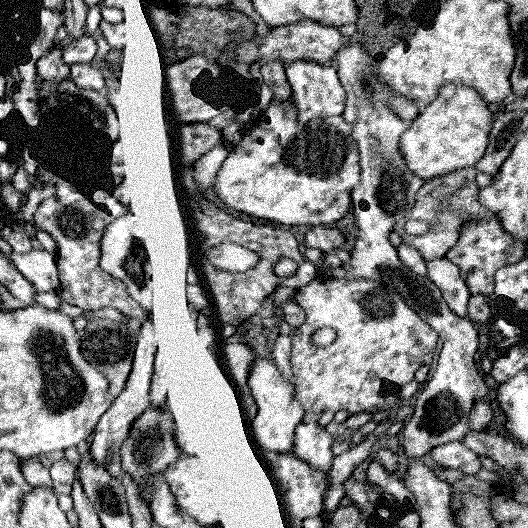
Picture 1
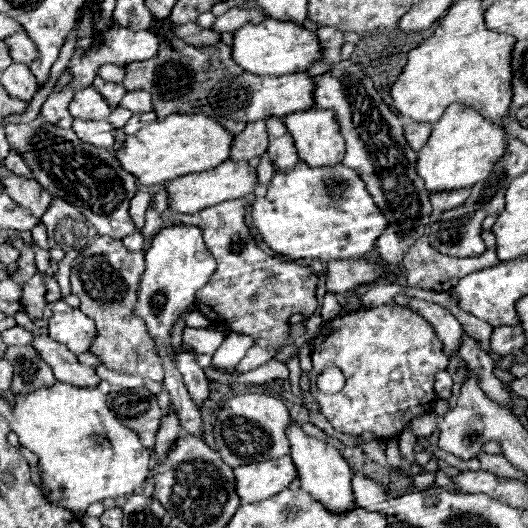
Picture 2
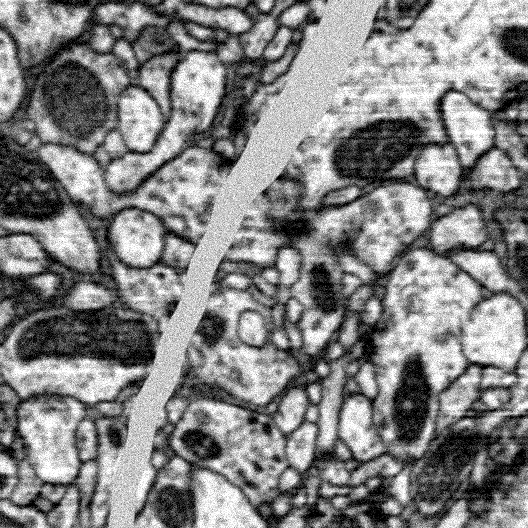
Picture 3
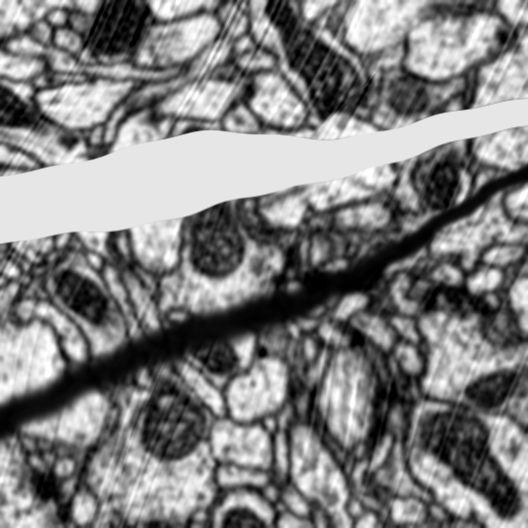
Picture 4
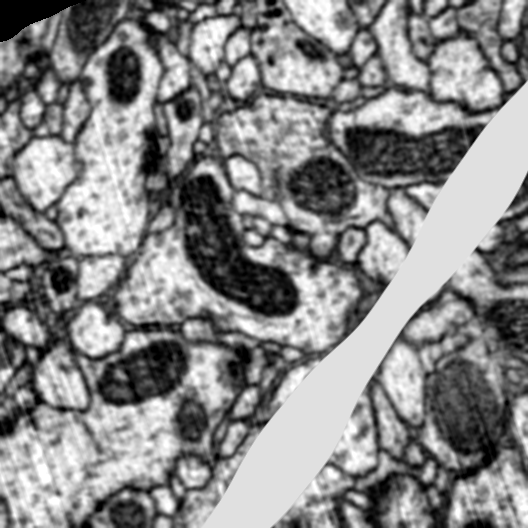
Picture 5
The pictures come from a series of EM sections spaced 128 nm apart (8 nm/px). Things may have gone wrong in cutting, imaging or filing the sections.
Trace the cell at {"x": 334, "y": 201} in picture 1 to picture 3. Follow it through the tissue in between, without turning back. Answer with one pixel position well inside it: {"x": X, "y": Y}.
{"x": 142, "y": 119}

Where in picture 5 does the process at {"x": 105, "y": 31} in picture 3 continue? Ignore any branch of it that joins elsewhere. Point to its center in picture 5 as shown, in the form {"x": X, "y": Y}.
{"x": 441, "y": 482}

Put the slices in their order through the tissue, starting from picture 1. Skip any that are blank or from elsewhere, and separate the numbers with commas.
1, 2, 4, 5, 3

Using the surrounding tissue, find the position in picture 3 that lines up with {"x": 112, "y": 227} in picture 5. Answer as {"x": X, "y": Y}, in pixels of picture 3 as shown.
{"x": 425, "y": 280}

